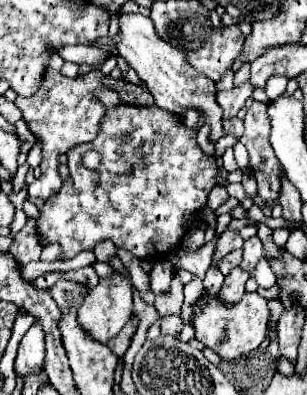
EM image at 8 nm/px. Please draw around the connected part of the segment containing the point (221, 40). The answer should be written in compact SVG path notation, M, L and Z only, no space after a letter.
M236 24L228 28L214 28L200 50L186 52L186 62L192 64L194 70L210 76L210 80L220 82L236 56L242 52L242 40L244 36Z

